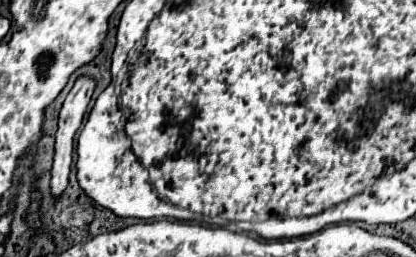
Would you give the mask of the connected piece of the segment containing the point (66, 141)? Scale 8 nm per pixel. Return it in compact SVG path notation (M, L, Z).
M78 78L60 110L58 132L56 132L56 156L54 156L54 166L52 166L52 192L56 196L62 194L64 188L68 186L68 174L70 174L70 164L72 164L72 140L74 140L76 130L82 124L94 86L96 86L94 80Z

